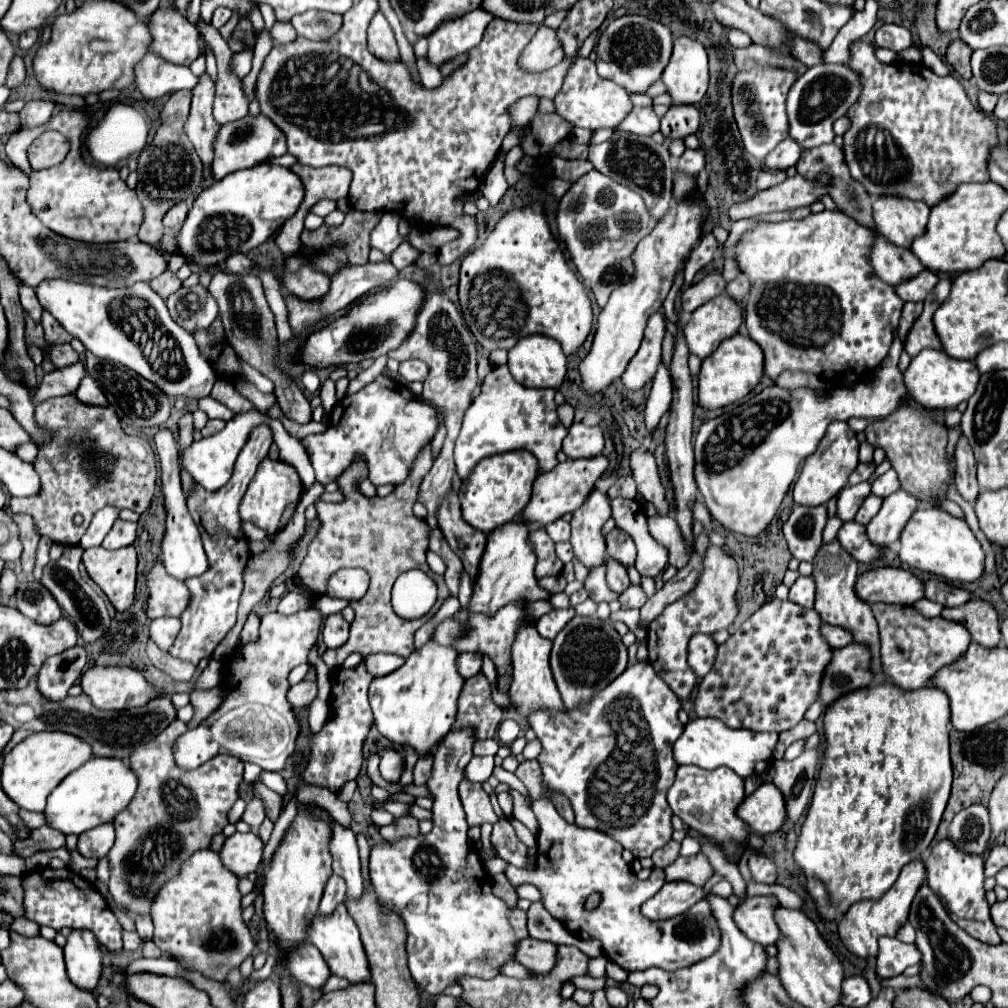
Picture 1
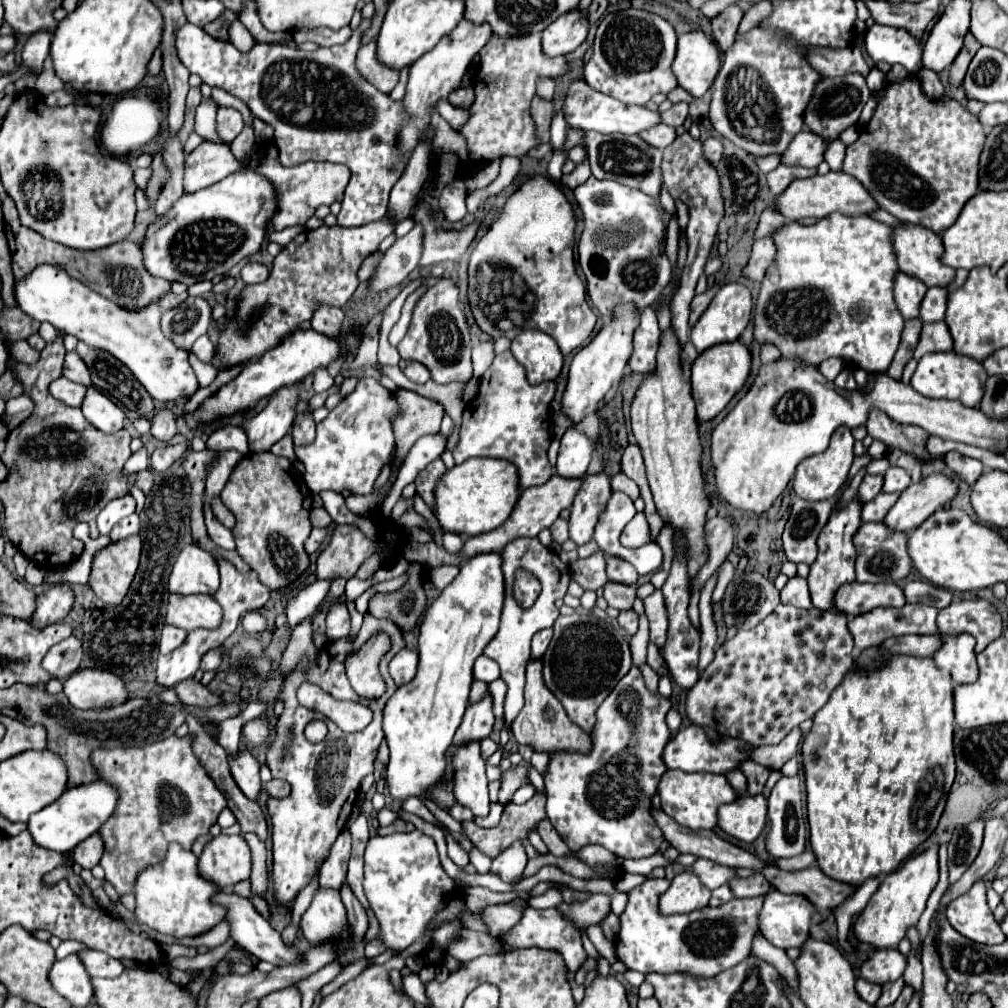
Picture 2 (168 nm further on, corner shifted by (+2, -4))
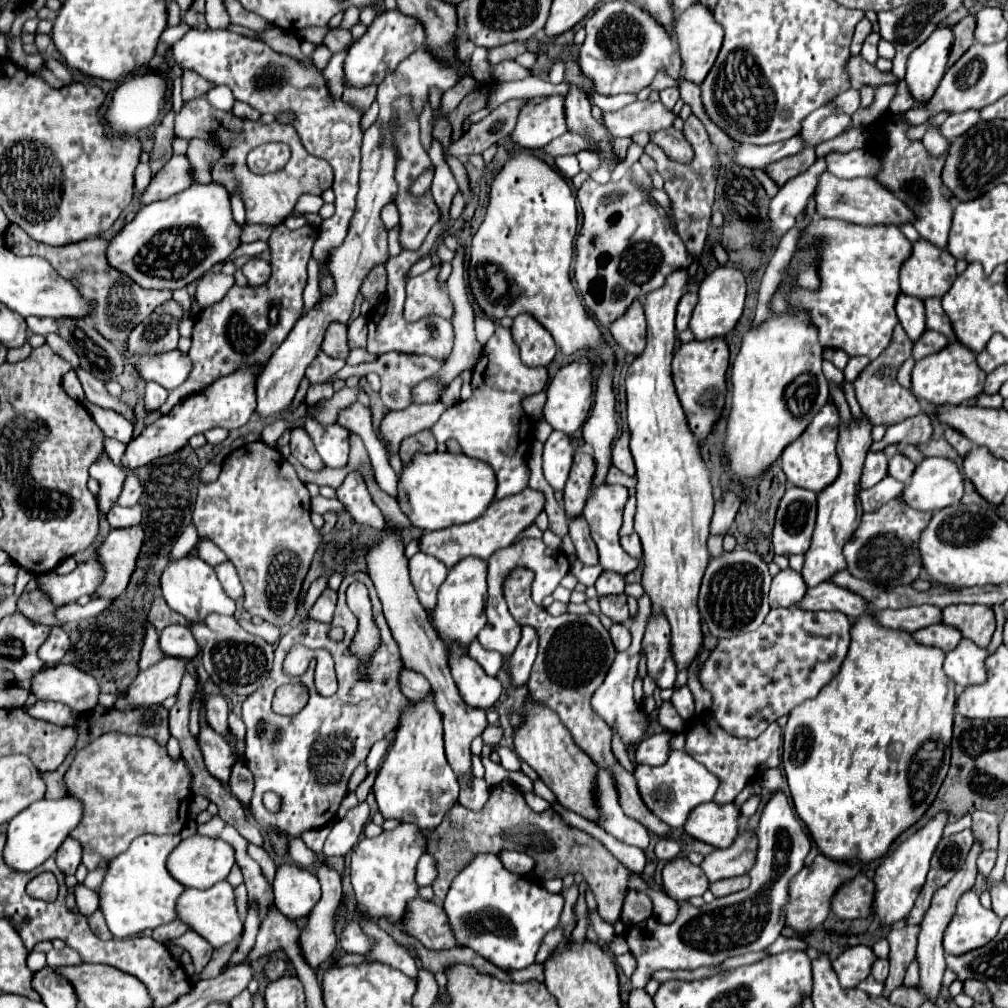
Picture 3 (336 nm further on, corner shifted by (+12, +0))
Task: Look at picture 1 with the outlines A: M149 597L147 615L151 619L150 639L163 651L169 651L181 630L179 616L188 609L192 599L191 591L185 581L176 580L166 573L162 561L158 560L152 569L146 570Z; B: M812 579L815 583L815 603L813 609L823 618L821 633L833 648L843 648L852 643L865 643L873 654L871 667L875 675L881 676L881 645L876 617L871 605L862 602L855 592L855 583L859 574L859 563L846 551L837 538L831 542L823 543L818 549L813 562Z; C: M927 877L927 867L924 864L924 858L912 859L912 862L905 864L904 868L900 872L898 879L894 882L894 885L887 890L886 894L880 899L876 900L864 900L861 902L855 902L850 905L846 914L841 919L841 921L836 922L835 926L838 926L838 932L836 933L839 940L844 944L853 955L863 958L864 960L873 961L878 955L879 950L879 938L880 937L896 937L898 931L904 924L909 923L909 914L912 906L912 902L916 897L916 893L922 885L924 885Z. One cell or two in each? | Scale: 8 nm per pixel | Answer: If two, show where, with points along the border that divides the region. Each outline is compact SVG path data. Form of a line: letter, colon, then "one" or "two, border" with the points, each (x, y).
A: two, border (178, 618), (175, 616), (160, 616), (151, 620)
B: two, border (825, 624), (832, 623), (846, 626), (852, 633), (855, 641)
C: one

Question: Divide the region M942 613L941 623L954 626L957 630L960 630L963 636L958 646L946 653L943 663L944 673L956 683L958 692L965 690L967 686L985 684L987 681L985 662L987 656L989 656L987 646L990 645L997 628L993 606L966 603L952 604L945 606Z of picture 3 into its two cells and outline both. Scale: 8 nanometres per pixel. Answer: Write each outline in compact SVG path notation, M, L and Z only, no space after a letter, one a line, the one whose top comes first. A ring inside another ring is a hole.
M952 604L942 610L941 623L960 630L963 638L972 640L979 648L987 649L997 628L993 606L983 604Z
M963 638L954 650L946 653L944 673L956 683L958 692L965 690L967 686L985 684L987 656L989 656L987 649L979 648L972 640Z

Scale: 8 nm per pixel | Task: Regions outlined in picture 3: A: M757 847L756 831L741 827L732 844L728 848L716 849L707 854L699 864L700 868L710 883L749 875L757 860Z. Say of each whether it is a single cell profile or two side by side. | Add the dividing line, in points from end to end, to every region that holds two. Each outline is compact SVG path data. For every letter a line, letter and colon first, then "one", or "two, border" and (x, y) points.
A: one

